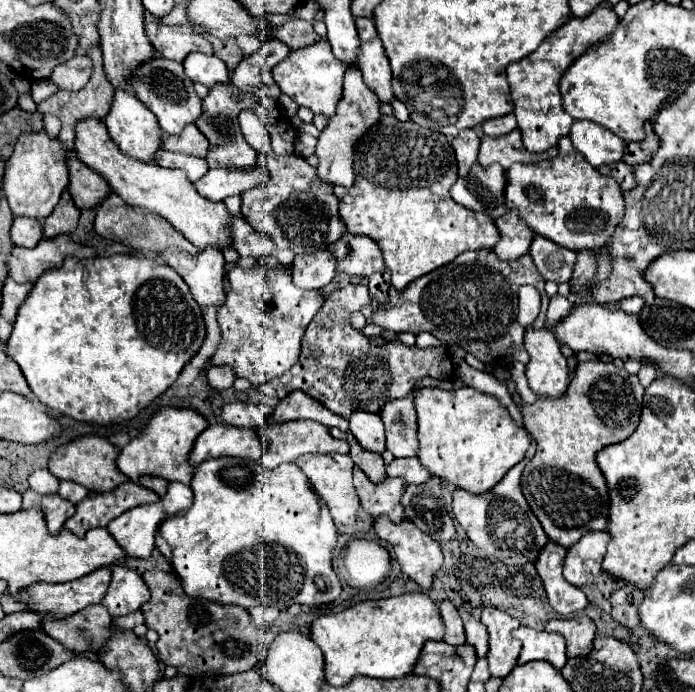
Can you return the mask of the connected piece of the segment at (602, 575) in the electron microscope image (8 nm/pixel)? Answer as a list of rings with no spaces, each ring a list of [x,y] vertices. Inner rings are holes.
[[[588,532],[568,550],[564,558],[564,578],[584,590],[588,602],[604,612],[610,612],[610,594],[616,582],[600,568],[608,540],[608,532]]]

